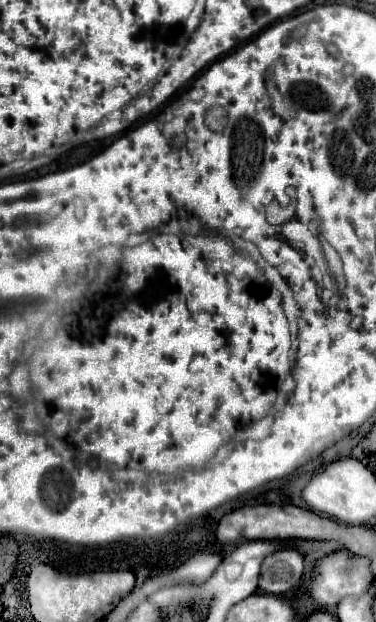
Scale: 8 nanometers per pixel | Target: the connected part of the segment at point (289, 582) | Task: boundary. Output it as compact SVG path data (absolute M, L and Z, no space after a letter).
M295 549L269 555L261 565L259 589L265 593L287 593L301 583L303 567L303 557Z

